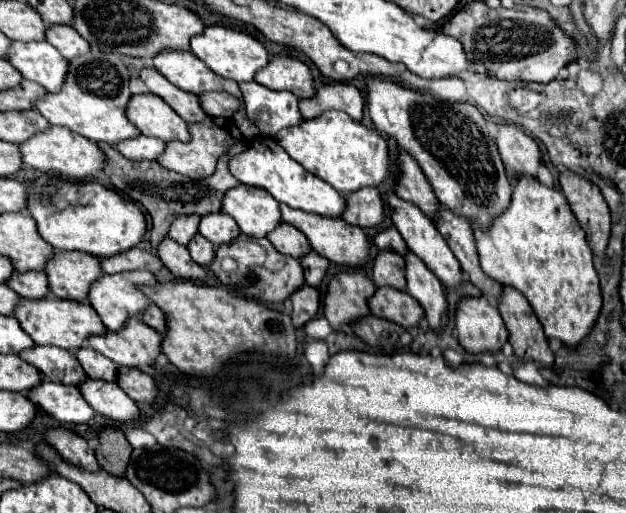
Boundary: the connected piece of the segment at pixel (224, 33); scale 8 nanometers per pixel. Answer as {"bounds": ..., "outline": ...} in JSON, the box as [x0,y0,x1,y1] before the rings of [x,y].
{"bounds":[191,26,269,82],"outline":[[[207,26],[203,34],[191,40],[191,52],[199,60],[203,60],[215,74],[235,80],[235,82],[251,82],[255,74],[269,64],[269,54],[259,40],[255,40],[249,34],[223,28],[223,26]]]}

